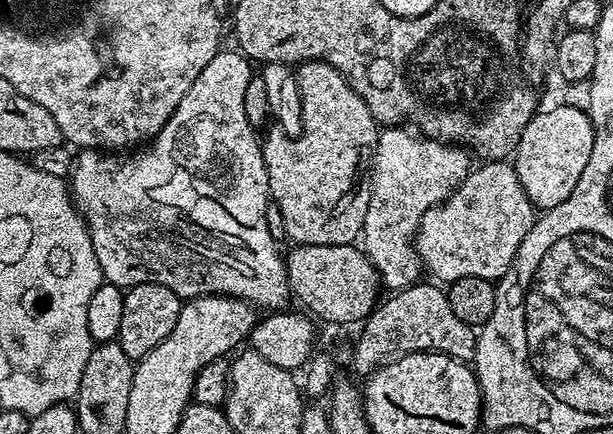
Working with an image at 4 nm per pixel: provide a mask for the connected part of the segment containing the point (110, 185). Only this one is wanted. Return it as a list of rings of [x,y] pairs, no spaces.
[[[221,51],[206,63],[202,75],[194,79],[194,87],[182,95],[182,103],[170,115],[170,119],[162,127],[158,136],[151,138],[148,150],[144,154],[136,153],[133,157],[128,155],[105,155],[94,149],[85,149],[77,152],[70,174],[70,192],[72,200],[76,202],[77,209],[83,215],[88,224],[88,234],[94,247],[94,255],[98,259],[98,267],[104,272],[104,281],[110,285],[117,285],[125,291],[134,285],[141,285],[147,281],[157,281],[162,287],[170,287],[181,299],[194,297],[205,297],[213,293],[219,297],[236,297],[239,301],[246,301],[253,307],[259,307],[264,311],[280,311],[290,301],[290,290],[288,287],[288,272],[284,266],[285,258],[276,250],[277,238],[270,235],[266,227],[266,207],[270,203],[268,191],[268,168],[264,162],[264,151],[261,138],[256,138],[257,130],[247,119],[246,99],[248,89],[254,85],[252,79],[253,62],[239,51],[227,53]]]

